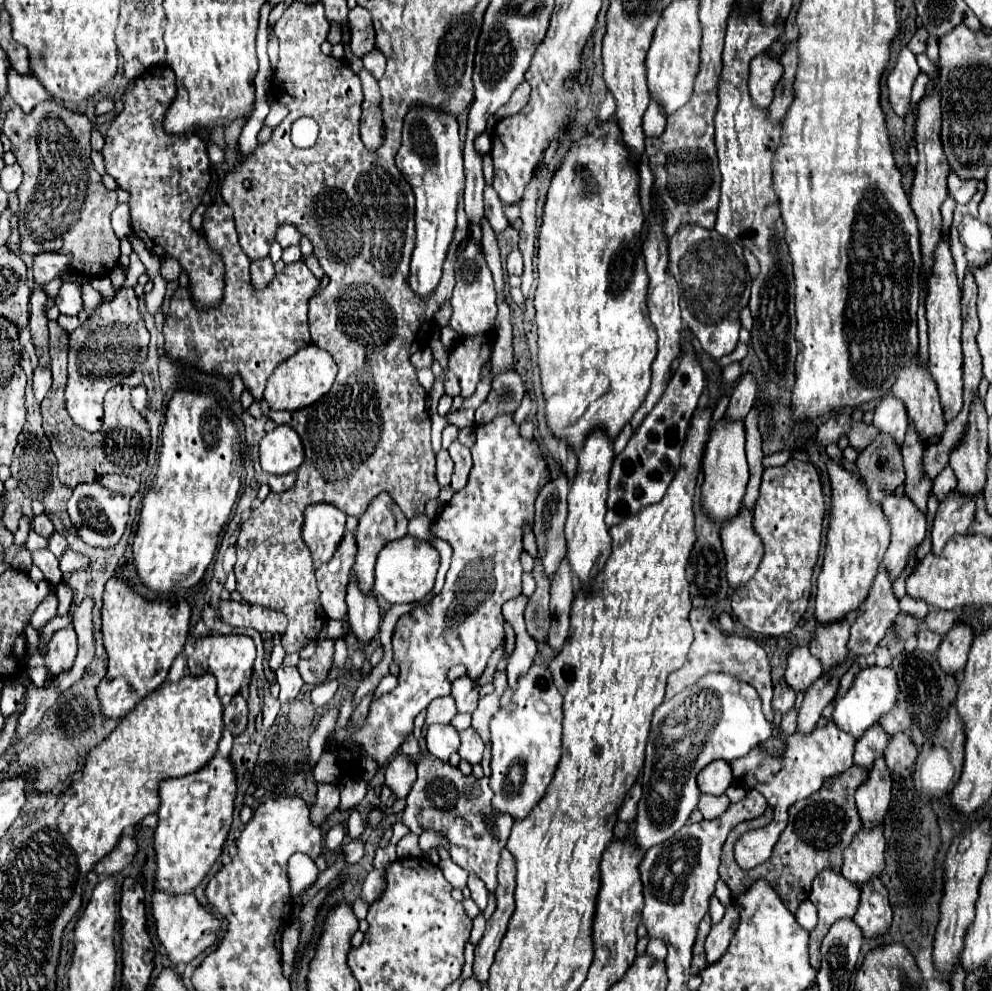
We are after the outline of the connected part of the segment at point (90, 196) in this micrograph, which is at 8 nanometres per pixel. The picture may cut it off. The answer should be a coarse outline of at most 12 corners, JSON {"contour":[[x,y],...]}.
{"contour":[[56,103],[2,125],[24,171],[22,251],[110,275],[116,191],[90,161],[92,123]]}

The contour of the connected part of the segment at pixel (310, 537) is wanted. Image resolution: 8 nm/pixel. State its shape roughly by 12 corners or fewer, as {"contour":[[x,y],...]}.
{"contour":[[316,503],[304,513],[302,537],[314,565],[338,549],[346,513]]}

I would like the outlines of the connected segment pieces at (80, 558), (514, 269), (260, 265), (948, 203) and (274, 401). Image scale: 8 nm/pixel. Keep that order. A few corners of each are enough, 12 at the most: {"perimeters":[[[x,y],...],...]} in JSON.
{"perimeters":[[[70,549],[60,560],[62,572],[90,569],[82,553]],[[512,249],[506,261],[510,275],[522,275],[522,255]],[[270,257],[252,261],[252,285],[264,289],[274,277]],[[948,195],[942,203],[942,229],[948,233],[952,225],[954,201]],[[308,345],[274,369],[272,411],[298,411],[326,395],[334,359]]]}

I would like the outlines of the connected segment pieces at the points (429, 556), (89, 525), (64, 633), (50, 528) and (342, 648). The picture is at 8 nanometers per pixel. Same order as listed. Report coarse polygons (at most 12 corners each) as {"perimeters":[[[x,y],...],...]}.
{"perimeters":[[[406,535],[382,547],[374,591],[388,603],[424,599],[440,555]],[[100,483],[76,485],[68,513],[78,535],[112,547],[128,501]],[[68,625],[52,635],[46,667],[54,675],[72,669],[76,631]],[[48,515],[32,519],[34,531],[42,537],[54,533],[54,525]],[[336,641],[334,665],[344,667],[348,659],[346,641]]]}

